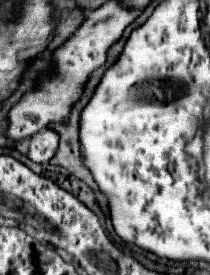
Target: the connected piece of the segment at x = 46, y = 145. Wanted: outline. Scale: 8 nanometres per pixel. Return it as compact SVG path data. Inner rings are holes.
M43 128L39 130L39 134L33 134L29 140L29 158L37 164L49 162L59 146L59 132L51 130L51 128Z

